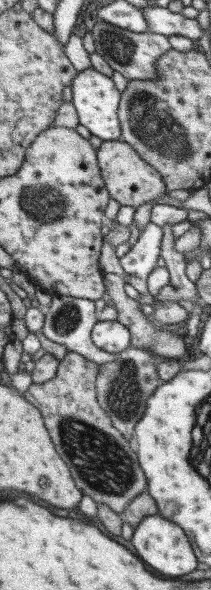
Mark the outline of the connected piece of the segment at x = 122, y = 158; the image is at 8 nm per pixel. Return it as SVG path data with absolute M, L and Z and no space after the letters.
M121 139L103 141L95 149L100 175L103 177L105 188L110 199L117 201L119 205L136 207L143 203L157 200L166 193L161 175L148 165L126 142Z

